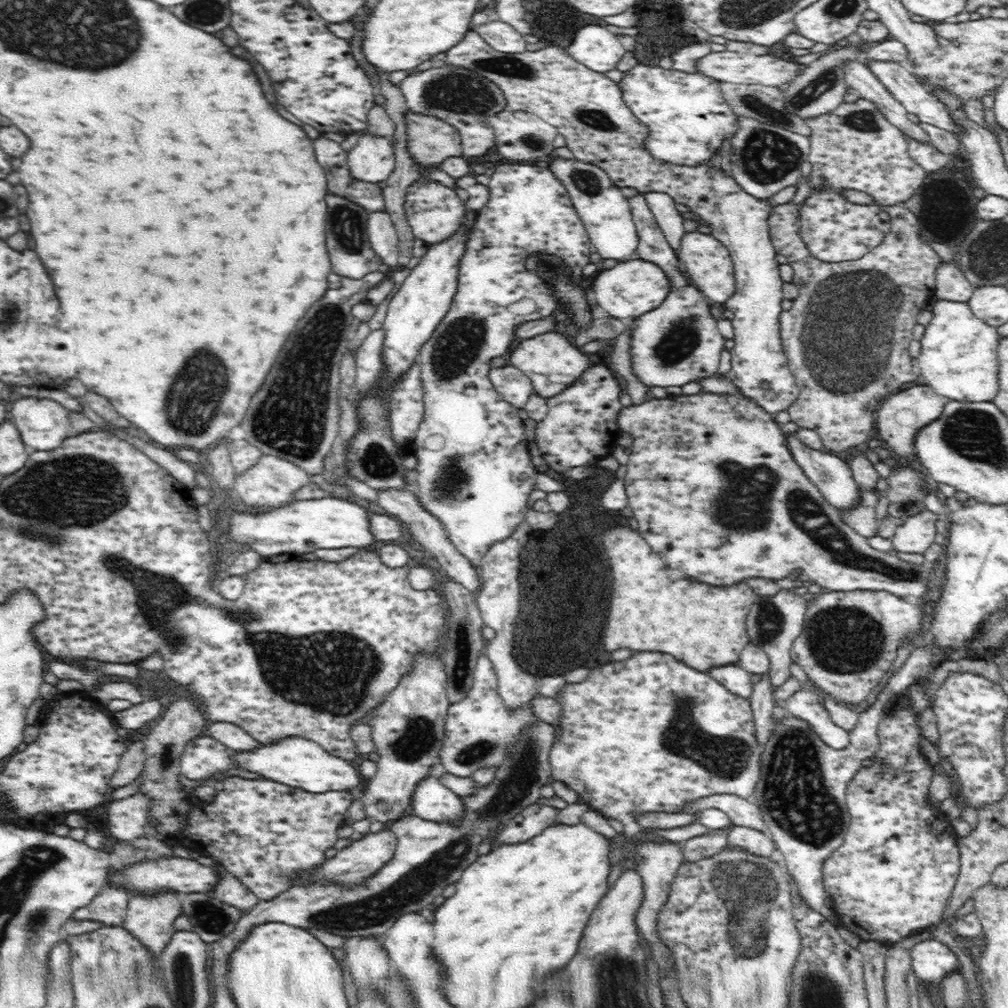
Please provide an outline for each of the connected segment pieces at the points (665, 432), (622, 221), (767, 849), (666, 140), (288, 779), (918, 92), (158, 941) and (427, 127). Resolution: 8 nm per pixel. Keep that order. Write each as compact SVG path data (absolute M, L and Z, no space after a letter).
M701 392L694 394L694 396L668 396L666 399L649 398L642 404L622 407L617 414L616 428L620 432L630 434L633 438L630 447L632 453L628 458L628 464L625 470L620 473L623 475L628 506L632 510L632 516L638 522L637 530L653 552L665 562L665 566L682 570L686 578L694 578L694 580L710 586L732 586L736 582L742 582L748 578L767 578L777 581L790 576L794 570L802 570L804 574L808 574L808 580L819 584L826 591L884 590L890 594L902 596L902 599L904 596L916 596L916 600L930 592L928 565L910 564L896 555L890 556L890 553L876 550L868 544L868 539L864 535L848 526L848 523L840 515L840 511L821 496L819 488L795 462L791 450L788 448L787 435L780 429L774 415L750 398L741 396L741 394L711 394L711 392Z
M553 155L549 159L548 167L552 169L552 173L556 174L556 177L560 178L560 182L564 182L562 185L568 190L572 204L575 206L584 226L586 226L588 238L590 238L592 246L596 248L596 252L602 258L628 260L634 254L634 250L639 244L639 238L629 207L629 199L622 195L620 188L614 186L607 174L600 168L587 164L587 162L562 159Z
M734 826L728 834L729 848L741 848L748 854L763 856L764 858L776 857L776 844L769 833L760 833L754 829Z
M642 62L624 72L624 77L618 82L620 90L623 91L624 102L636 118L649 128L650 134L646 142L648 150L654 157L662 161L678 163L678 165L699 165L700 161L705 161L710 155L720 153L722 141L732 140L740 130L737 123L737 118L740 116L734 114L725 103L721 93L721 84L720 81L704 73L688 74L679 70L658 68L658 66L644 66Z
M287 737L272 742L272 745L260 744L260 748L240 752L232 750L234 758L240 765L246 767L250 775L260 776L264 779L279 782L292 788L300 788L309 793L322 794L336 790L360 793L365 785L358 770L351 766L347 760L328 753L320 745L311 740L300 737Z
M872 59L866 65L907 112L919 118L920 123L930 124L956 136L963 132L963 128L952 119L948 107L928 94L924 86L899 63Z
M170 889L154 893L153 895L144 895L142 893L132 894L127 906L124 922L121 925L128 929L128 932L135 938L138 938L144 946L148 947L148 951L156 959L158 967L160 967L160 954L162 954L164 947L168 946L170 938L177 932L175 929L175 920L182 913L178 894L178 891Z
M407 111L405 113L406 126L406 147L408 153L412 155L414 161L418 161L420 172L424 172L425 167L437 167L442 164L442 161L450 157L462 157L461 134L459 130L451 126L448 122L436 118L434 115L424 113L414 113Z

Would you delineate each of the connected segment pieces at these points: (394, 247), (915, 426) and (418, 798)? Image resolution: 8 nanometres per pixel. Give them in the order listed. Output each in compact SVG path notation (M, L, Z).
M369 212L367 235L371 249L381 259L381 264L388 272L399 268L398 233L390 215L384 212Z
M919 381L908 390L897 392L880 403L878 412L875 412L874 429L878 430L879 439L884 440L892 452L896 452L908 464L912 464L918 460L914 449L916 434L942 416L947 402L948 399L940 397L930 387Z
M435 777L423 778L412 796L410 813L424 821L454 822L456 825L465 816L463 798Z

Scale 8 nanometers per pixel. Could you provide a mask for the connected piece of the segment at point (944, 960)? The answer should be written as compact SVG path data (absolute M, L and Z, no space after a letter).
M924 940L910 950L911 970L917 979L929 984L941 980L958 968L956 954L938 940Z

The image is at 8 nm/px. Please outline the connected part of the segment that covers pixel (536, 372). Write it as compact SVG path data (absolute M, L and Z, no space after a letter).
M557 330L517 342L514 350L510 350L510 352L512 354L507 356L507 359L530 378L534 393L546 400L556 398L568 390L590 369L588 356L582 354L578 348L574 348L568 342L568 338L564 338Z

